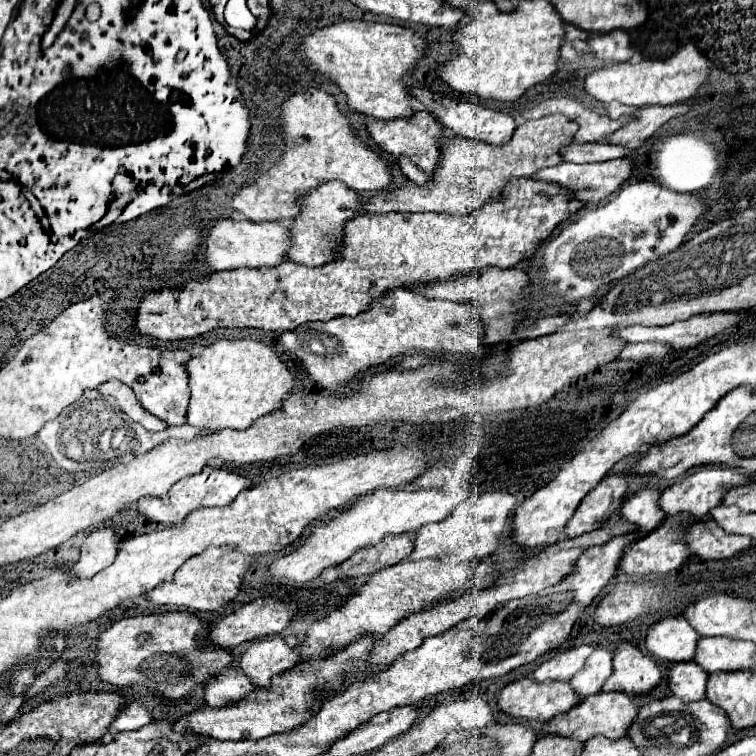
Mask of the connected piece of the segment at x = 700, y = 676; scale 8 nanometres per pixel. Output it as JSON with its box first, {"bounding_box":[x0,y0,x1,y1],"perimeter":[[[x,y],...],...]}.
{"bounding_box":[667,662,709,702],"perimeter":[[[695,662],[669,664],[669,674],[667,674],[669,690],[683,702],[703,700],[707,678],[709,678],[709,674]]]}

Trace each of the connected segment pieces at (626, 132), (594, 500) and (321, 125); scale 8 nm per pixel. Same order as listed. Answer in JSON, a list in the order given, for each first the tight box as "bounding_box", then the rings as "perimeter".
[{"bounding_box":[605,104,691,150],"perimeter":[[[677,104],[677,106],[649,106],[647,110],[637,112],[635,120],[611,134],[605,142],[627,146],[631,150],[639,148],[647,138],[651,138],[665,122],[683,116],[691,110],[689,104]]]},{"bounding_box":[565,474,629,536],"perimeter":[[[623,474],[607,476],[599,482],[595,490],[591,490],[579,508],[575,510],[573,518],[565,526],[565,536],[581,536],[583,532],[595,530],[599,524],[603,524],[623,502],[623,496],[627,492],[629,478]]]},{"bounding_box":[231,88,391,222],"perimeter":[[[319,88],[299,92],[283,104],[281,122],[285,128],[285,154],[279,164],[265,172],[257,184],[245,186],[231,200],[231,206],[253,222],[279,222],[299,216],[297,200],[329,180],[339,180],[357,192],[379,192],[391,182],[387,160],[357,140],[351,120],[339,110],[335,98]]]}]

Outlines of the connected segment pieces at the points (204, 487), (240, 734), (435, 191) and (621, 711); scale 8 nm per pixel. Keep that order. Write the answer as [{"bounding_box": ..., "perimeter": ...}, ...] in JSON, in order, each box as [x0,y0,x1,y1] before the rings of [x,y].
[{"bounding_box":[137,466,251,524],"perimeter":[[[205,466],[199,474],[195,476],[187,476],[183,480],[179,480],[177,484],[173,484],[173,488],[169,490],[167,498],[141,498],[141,502],[137,504],[137,510],[155,520],[155,522],[163,522],[163,524],[181,524],[185,520],[187,514],[191,514],[197,508],[203,506],[227,506],[229,502],[233,502],[241,490],[249,488],[251,480],[237,474],[237,472],[229,472],[229,470],[221,470],[221,468],[211,468]]]},{"bounding_box":[175,636,373,740],"perimeter":[[[365,636],[355,644],[349,644],[347,648],[331,654],[329,658],[319,658],[319,660],[309,660],[303,664],[297,664],[293,670],[287,670],[272,679],[269,688],[255,688],[249,696],[241,698],[235,704],[229,704],[225,708],[201,708],[191,714],[185,714],[177,718],[175,730],[181,734],[199,734],[205,738],[215,738],[215,740],[259,740],[271,734],[287,732],[291,728],[301,726],[311,718],[313,712],[313,690],[323,690],[325,694],[329,690],[337,690],[341,686],[341,674],[347,672],[349,660],[365,660],[367,654],[371,654],[373,648],[373,636]]]},{"bounding_box":[363,114,577,214],"perimeter":[[[563,114],[545,116],[539,120],[527,120],[521,126],[517,126],[513,138],[503,146],[493,146],[485,142],[475,142],[467,138],[447,138],[443,142],[443,156],[439,162],[439,168],[435,170],[435,176],[427,186],[403,186],[397,190],[385,190],[373,198],[367,198],[363,202],[363,212],[443,212],[443,214],[469,214],[471,210],[479,210],[479,206],[485,206],[487,202],[493,202],[495,198],[501,198],[507,182],[511,178],[533,178],[535,172],[547,166],[559,164],[563,158],[559,154],[561,146],[573,144],[573,136],[577,132],[577,122],[569,120]]]},{"bounding_box":[539,692,637,742],"perimeter":[[[601,692],[595,696],[587,696],[583,702],[579,702],[577,706],[573,706],[569,712],[563,712],[559,716],[555,716],[551,722],[543,724],[539,734],[547,736],[547,734],[557,734],[557,736],[567,736],[567,738],[575,738],[579,742],[587,742],[593,736],[605,736],[611,740],[623,738],[629,724],[633,722],[635,714],[637,714],[637,706],[631,702],[631,698],[623,692]]]}]

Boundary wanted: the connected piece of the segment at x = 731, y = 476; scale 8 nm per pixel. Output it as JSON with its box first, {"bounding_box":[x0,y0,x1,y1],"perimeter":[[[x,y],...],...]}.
{"bounding_box":[661,466,755,518],"perimeter":[[[701,466],[697,468],[693,474],[687,474],[685,478],[677,480],[673,486],[665,488],[661,492],[661,510],[665,510],[665,514],[681,514],[681,512],[687,512],[695,518],[703,518],[707,516],[715,506],[719,506],[723,502],[723,496],[727,494],[727,490],[735,488],[735,486],[743,486],[743,484],[753,484],[755,480],[745,476],[745,474],[739,474],[739,470],[735,468],[723,468],[723,466]]]}

